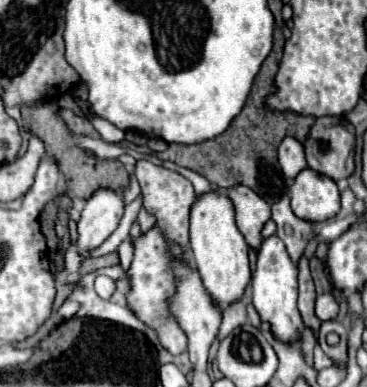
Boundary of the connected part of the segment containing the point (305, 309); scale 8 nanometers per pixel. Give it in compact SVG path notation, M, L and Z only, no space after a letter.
M304 256L298 262L298 310L302 314L304 324L314 332L318 332L322 322L314 314L314 300L316 300L316 292L314 292L310 268L308 268L308 258Z

